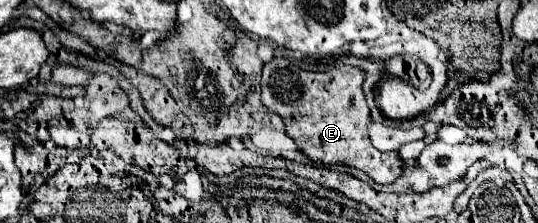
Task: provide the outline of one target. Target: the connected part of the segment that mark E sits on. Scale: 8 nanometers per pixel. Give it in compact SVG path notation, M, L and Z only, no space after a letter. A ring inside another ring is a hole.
M274 58L264 64L262 102L282 116L286 134L312 162L344 164L364 170L378 184L390 184L400 178L404 162L398 150L380 152L370 142L368 126L372 118L362 92L364 80L364 70L356 66L338 66L334 72L308 72L286 58ZM324 76L328 76L328 88L324 88Z

